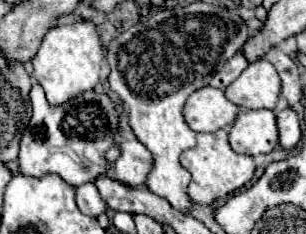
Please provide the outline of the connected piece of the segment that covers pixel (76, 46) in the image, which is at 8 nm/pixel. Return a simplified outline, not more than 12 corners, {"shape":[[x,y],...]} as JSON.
{"shape":[[95,23],[49,29],[31,63],[51,105],[93,89],[105,65]]}

